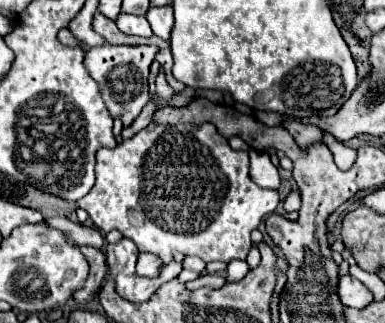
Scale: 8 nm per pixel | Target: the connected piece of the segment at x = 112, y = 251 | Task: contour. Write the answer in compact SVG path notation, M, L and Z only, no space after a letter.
M122 238L116 244L108 244L106 250L108 272L116 280L118 294L128 302L146 302L164 282L176 278L182 272L182 262L170 262L154 278L136 274L136 244Z

